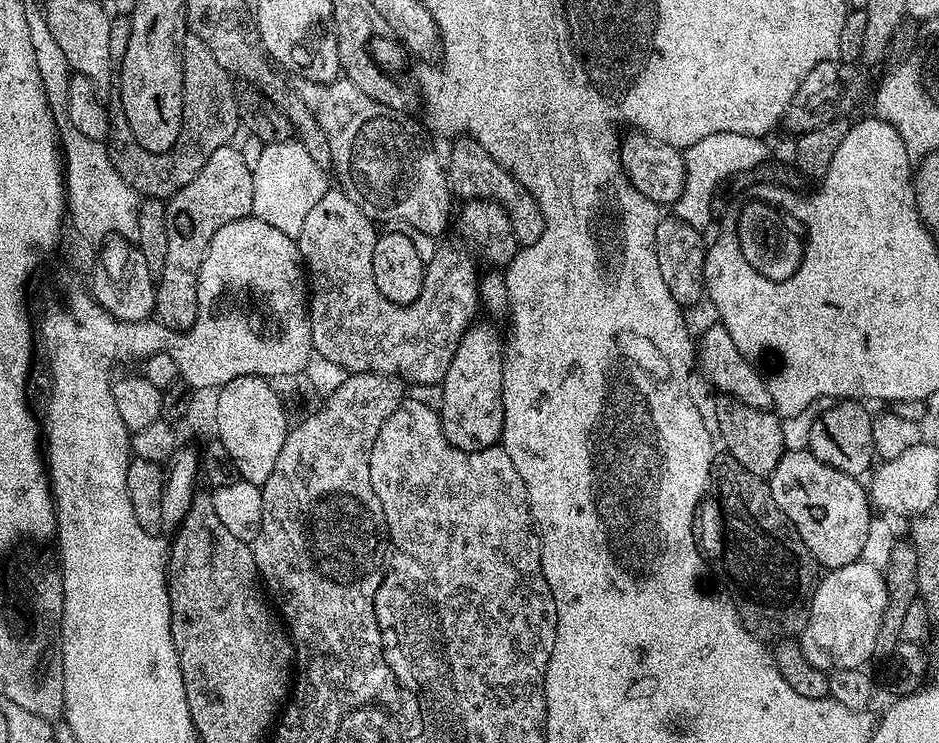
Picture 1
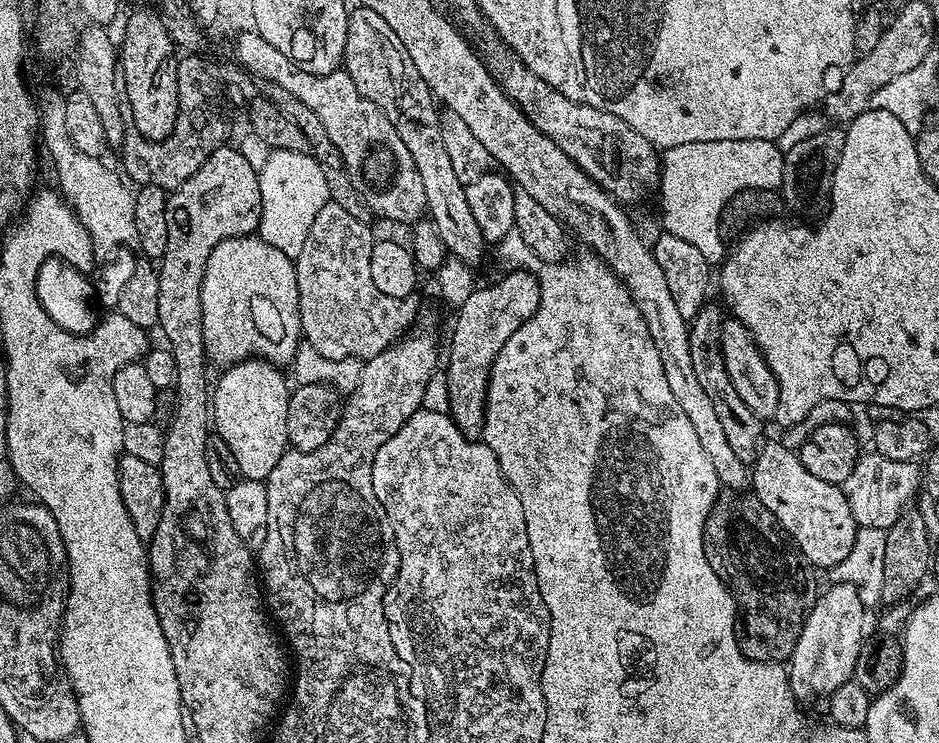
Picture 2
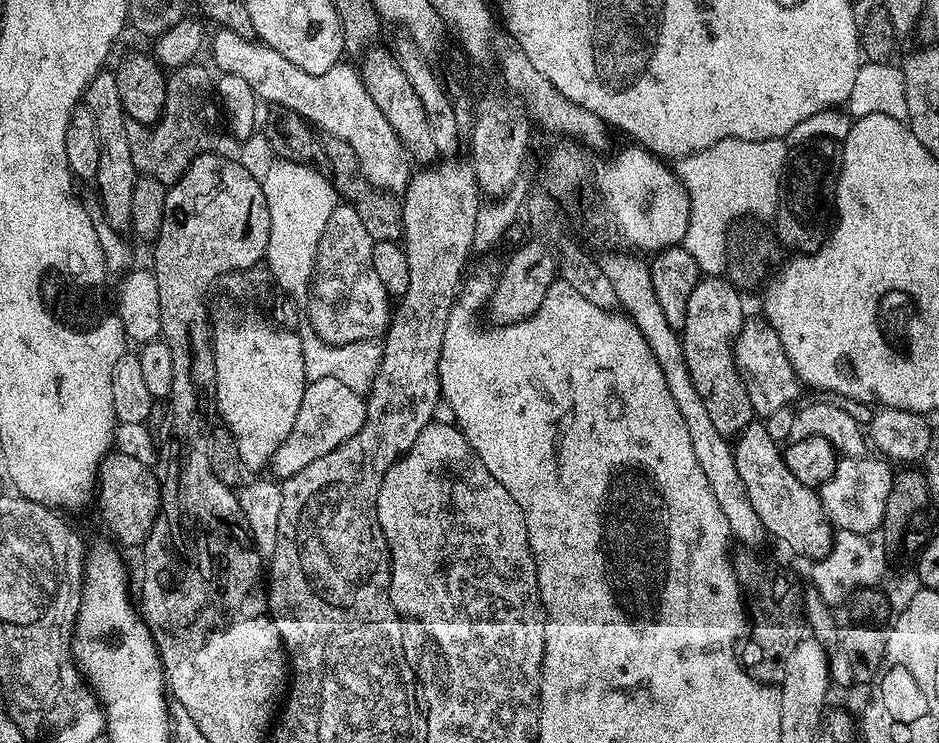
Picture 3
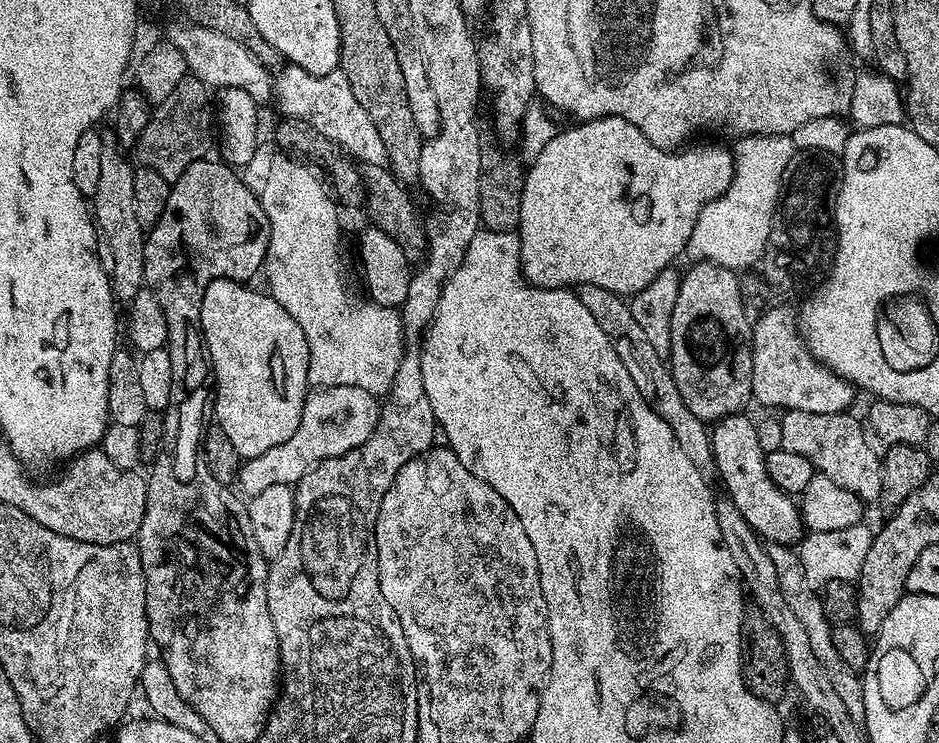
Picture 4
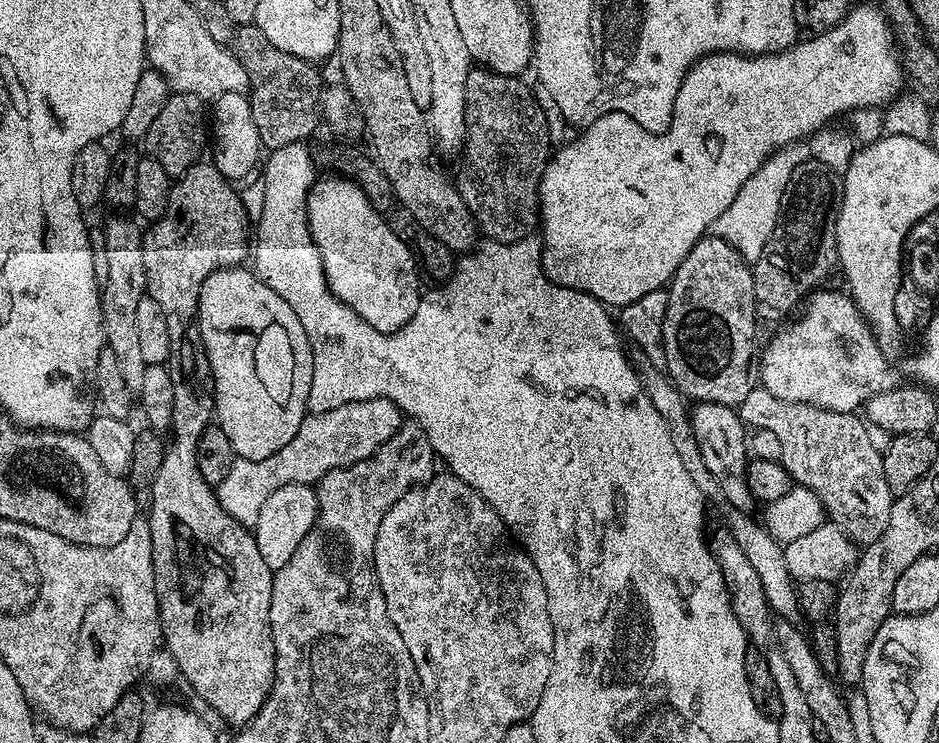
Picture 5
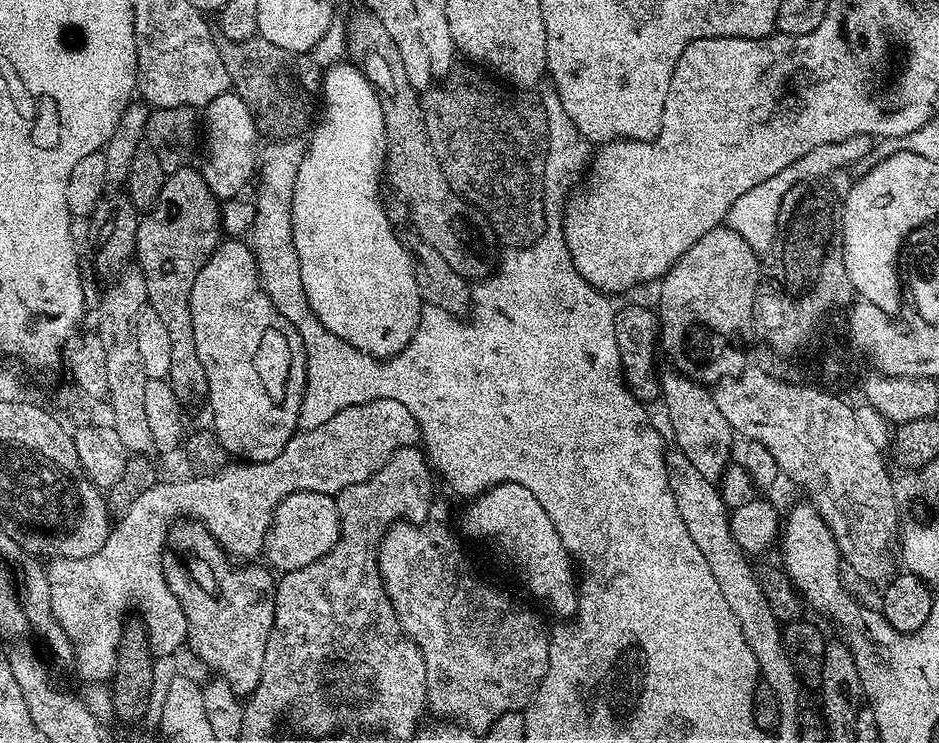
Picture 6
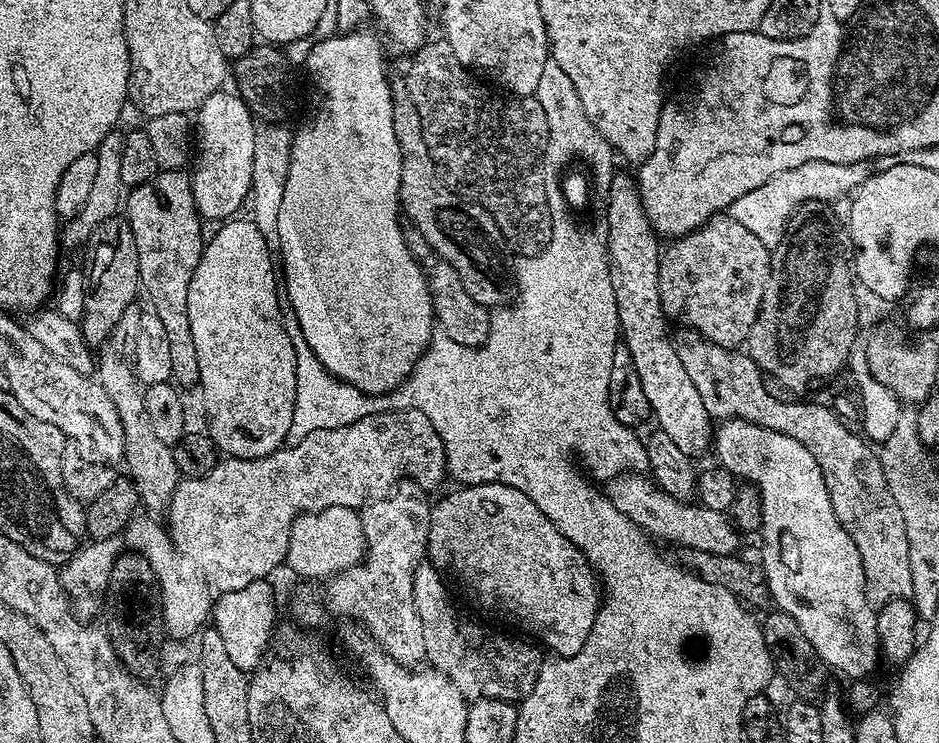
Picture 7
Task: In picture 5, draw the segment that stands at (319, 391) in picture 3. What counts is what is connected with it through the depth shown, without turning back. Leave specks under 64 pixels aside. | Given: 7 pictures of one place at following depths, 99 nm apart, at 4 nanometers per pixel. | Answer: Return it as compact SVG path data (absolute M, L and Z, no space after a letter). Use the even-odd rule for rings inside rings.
M375 396L372 400L359 400L358 402L346 402L342 406L334 406L334 410L325 412L313 412L305 416L302 426L298 426L298 434L278 454L270 458L249 461L237 458L230 466L230 474L222 478L222 482L215 485L216 497L220 500L220 505L245 528L255 529L258 522L258 510L262 510L262 505L266 503L266 498L278 490L278 486L287 484L311 484L315 485L330 470L348 468L352 464L362 462L370 458L378 449L385 444L394 433L398 431L402 423L402 413L399 404L392 400L387 400L385 396Z

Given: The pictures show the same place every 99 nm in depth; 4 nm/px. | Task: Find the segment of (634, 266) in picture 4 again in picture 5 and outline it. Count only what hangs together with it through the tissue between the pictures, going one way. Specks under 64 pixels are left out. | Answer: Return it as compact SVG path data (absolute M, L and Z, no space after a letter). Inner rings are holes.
M860 8L860 12L852 12L852 16L844 20L844 24L809 35L807 38L809 40L801 39L792 47L775 54L742 56L739 52L711 52L708 56L700 57L684 73L684 80L673 102L672 124L665 132L655 133L643 129L638 122L627 117L626 114L614 112L602 114L597 121L579 133L580 137L577 140L572 138L561 143L551 153L540 179L538 236L542 241L540 267L544 269L544 275L553 284L561 284L590 294L601 304L616 310L623 308L625 304L635 302L637 298L642 298L642 294L661 291L671 281L678 266L682 266L686 254L690 254L690 250L711 229L713 222L727 210L730 202L738 198L738 190L746 186L748 179L761 168L772 153L788 144L807 141L820 128L829 127L835 121L832 119L842 115L843 112L851 114L860 108L883 109L901 95L906 84L904 65L900 63L900 54L896 37L892 35L892 27L880 10Z

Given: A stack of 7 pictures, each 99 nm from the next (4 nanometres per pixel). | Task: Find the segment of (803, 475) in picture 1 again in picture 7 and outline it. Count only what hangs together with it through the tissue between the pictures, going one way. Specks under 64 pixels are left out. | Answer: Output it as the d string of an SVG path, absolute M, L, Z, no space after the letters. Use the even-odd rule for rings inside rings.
M613 175L607 181L606 187L608 187L608 228L606 227L608 269L610 282L614 286L616 295L622 342L630 350L634 370L638 370L638 378L642 378L642 390L646 393L646 402L650 402L652 407L652 416L654 421L656 420L655 427L666 433L676 443L678 450L682 450L682 454L699 458L707 448L709 451L713 443L714 417L706 410L706 405L702 402L702 394L698 394L698 389L695 388L690 374L686 374L686 366L682 366L682 358L678 358L677 341L668 337L669 321L664 315L662 298L658 290L658 266L662 255L661 241L646 214L644 203L640 201L640 190L636 187L636 181L631 175Z

